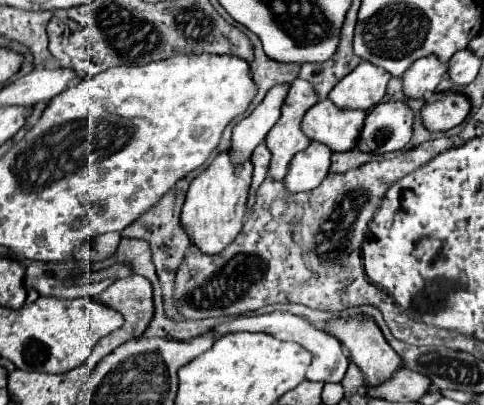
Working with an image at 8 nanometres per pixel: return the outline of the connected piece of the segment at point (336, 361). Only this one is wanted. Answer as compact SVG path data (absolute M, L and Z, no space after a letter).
M273 311L269 315L255 315L255 317L241 317L241 319L235 319L235 321L225 321L221 325L215 327L215 331L219 333L233 333L233 331L265 331L265 333L271 333L273 337L277 339L285 339L285 341L297 341L301 347L305 347L311 355L313 355L313 361L311 361L311 367L309 367L309 373L307 373L307 379L309 381L323 381L323 383L341 383L341 379L345 377L345 371L349 367L349 359L347 355L343 353L343 347L341 343L313 327L309 321L297 317L297 315L291 315L291 313L283 313L283 311Z

